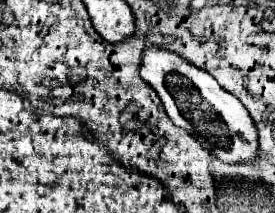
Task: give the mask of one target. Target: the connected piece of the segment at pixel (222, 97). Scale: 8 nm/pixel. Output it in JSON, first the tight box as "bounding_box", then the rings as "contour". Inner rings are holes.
{"bounding_box":[140,46,258,164],"contour":[[[148,46],[144,50],[140,74],[160,96],[170,120],[188,130],[218,160],[228,164],[258,160],[258,128],[252,116],[244,104],[230,92],[224,92],[208,72],[192,66],[174,52]]]}

